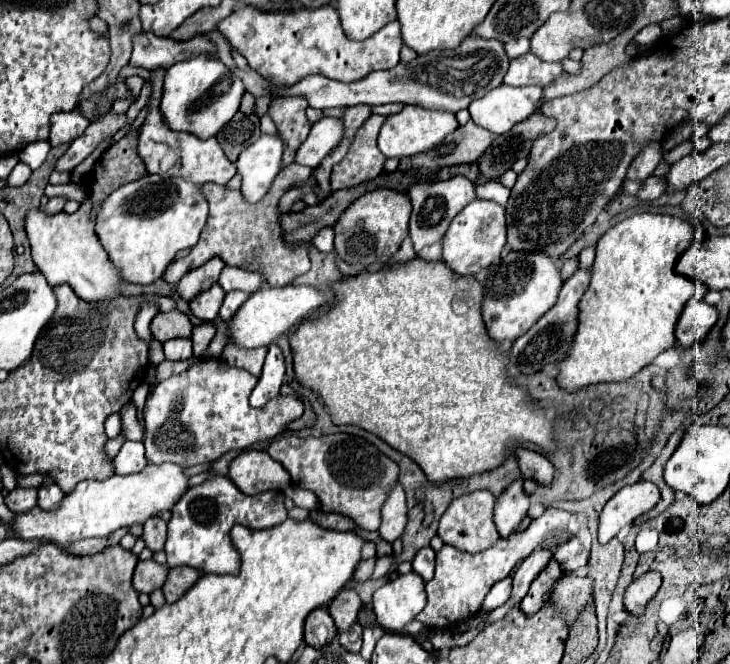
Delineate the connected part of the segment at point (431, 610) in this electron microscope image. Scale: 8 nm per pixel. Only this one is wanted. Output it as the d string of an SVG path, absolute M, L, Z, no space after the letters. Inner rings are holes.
M549 507L549 509L545 509L545 513L541 517L533 519L525 531L511 533L507 539L499 537L493 547L489 547L481 553L467 553L467 551L459 551L451 545L445 545L437 553L435 577L425 585L427 605L415 617L415 621L419 621L425 627L431 627L431 629L447 629L447 631L455 629L459 623L467 621L469 617L473 617L481 609L483 599L489 593L489 589L497 581L505 579L511 573L511 569L515 567L515 563L529 557L529 553L537 545L541 545L541 543L563 543L565 539L575 537L581 527L587 527L587 519L583 515L573 515L573 513ZM555 529L559 529L559 535L547 539L547 535Z

